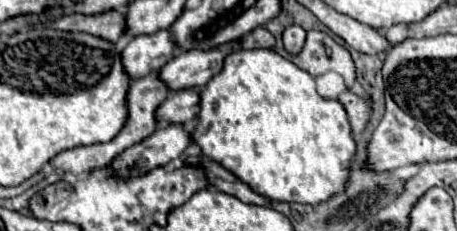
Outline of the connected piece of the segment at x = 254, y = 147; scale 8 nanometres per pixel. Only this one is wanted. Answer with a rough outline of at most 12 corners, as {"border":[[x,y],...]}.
{"border":[[271,49],[227,55],[193,141],[253,191],[319,205],[357,143]]}

